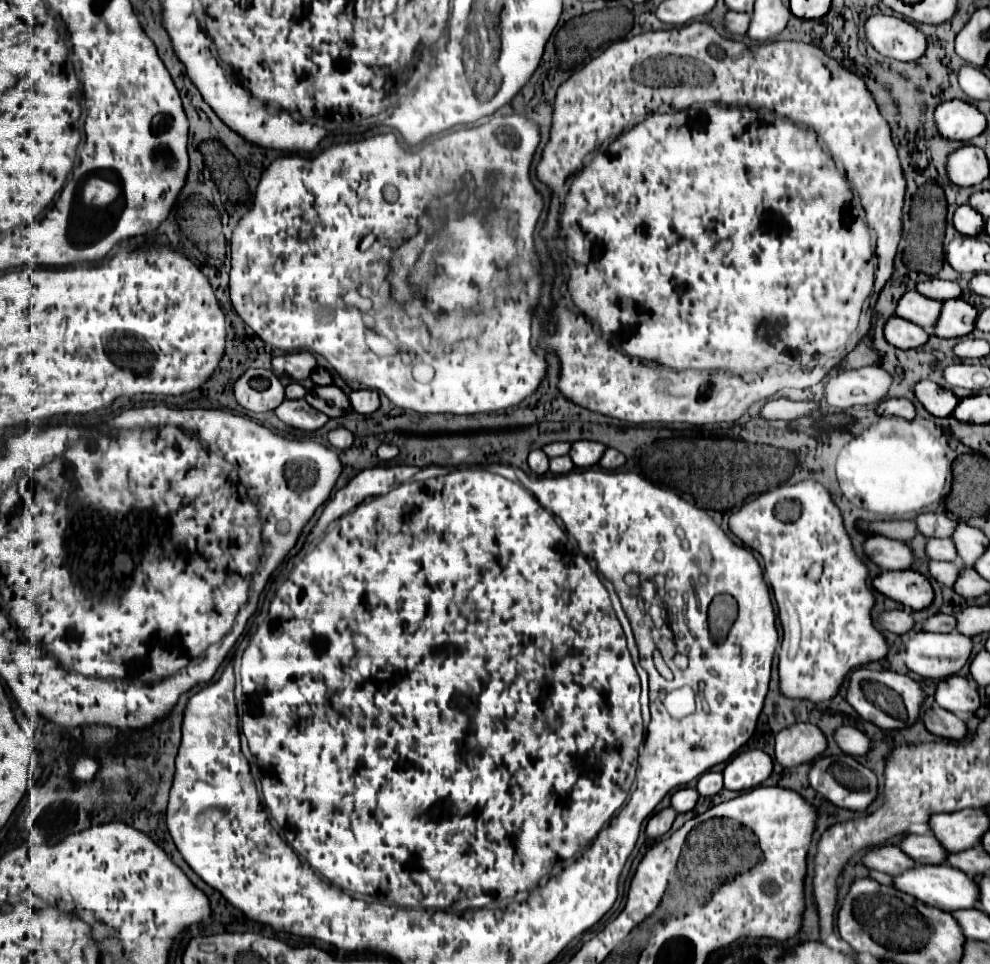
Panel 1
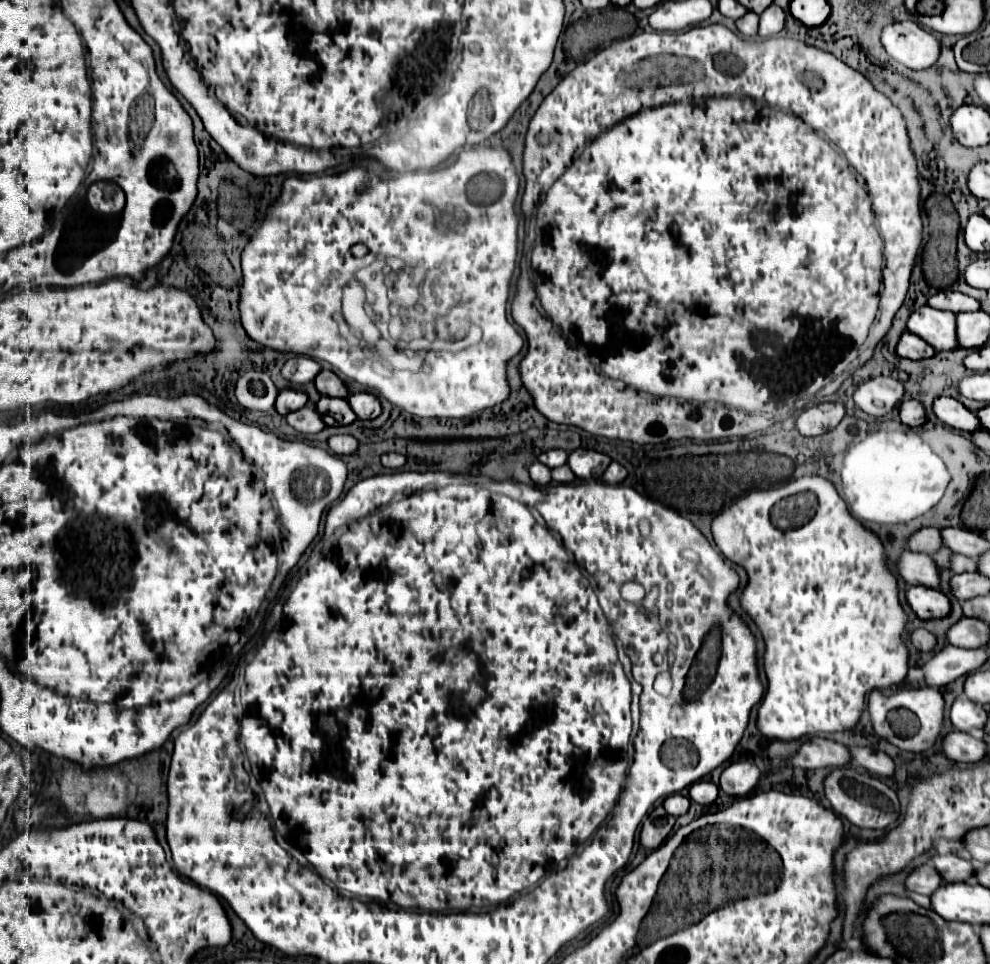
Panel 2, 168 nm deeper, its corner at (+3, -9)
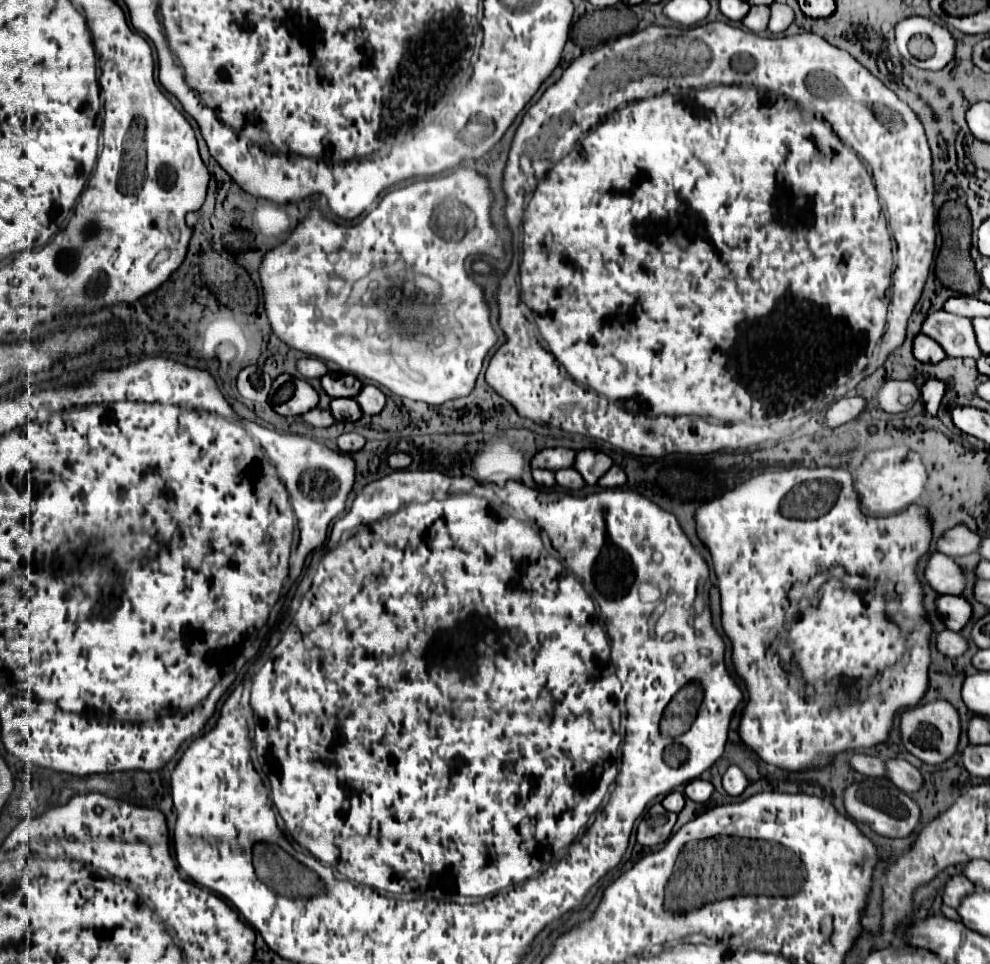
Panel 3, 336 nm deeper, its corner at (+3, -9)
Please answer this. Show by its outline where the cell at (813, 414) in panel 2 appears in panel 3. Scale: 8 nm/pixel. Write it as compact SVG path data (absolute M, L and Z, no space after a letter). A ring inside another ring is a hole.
M859 395L855 397L843 397L837 403L833 403L825 413L825 427L839 427L851 419L855 419L861 411L865 411L867 401Z

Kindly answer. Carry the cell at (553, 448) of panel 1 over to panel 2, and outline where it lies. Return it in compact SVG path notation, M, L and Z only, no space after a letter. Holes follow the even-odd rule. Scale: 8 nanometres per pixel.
M551 449L547 453L541 453L539 455L539 461L545 463L549 469L561 467L561 465L567 463L567 451L563 451L563 449Z

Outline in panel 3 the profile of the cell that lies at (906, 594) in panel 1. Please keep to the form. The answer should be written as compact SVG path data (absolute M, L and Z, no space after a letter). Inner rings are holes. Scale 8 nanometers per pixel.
M941 595L937 599L937 611L943 615L945 625L951 631L961 631L973 615L973 607L963 597L955 595Z

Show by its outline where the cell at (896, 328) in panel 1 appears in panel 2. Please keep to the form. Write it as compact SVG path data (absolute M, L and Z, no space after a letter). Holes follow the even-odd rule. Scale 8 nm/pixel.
M905 331L897 343L897 355L907 359L927 359L935 355L935 349L929 343L925 343L921 337Z

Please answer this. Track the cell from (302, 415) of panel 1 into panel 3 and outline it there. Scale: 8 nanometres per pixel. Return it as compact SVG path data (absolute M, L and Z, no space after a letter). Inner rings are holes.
M319 407L307 411L307 413L303 415L303 419L305 419L307 423L311 423L313 427L331 427L331 425L335 423L331 411L323 411L323 409L319 409Z

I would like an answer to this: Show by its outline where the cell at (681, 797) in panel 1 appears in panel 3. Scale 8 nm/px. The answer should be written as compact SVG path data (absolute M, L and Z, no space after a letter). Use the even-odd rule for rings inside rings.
M673 791L663 799L663 807L673 813L679 813L683 809L683 805L685 805L685 797L679 791Z

